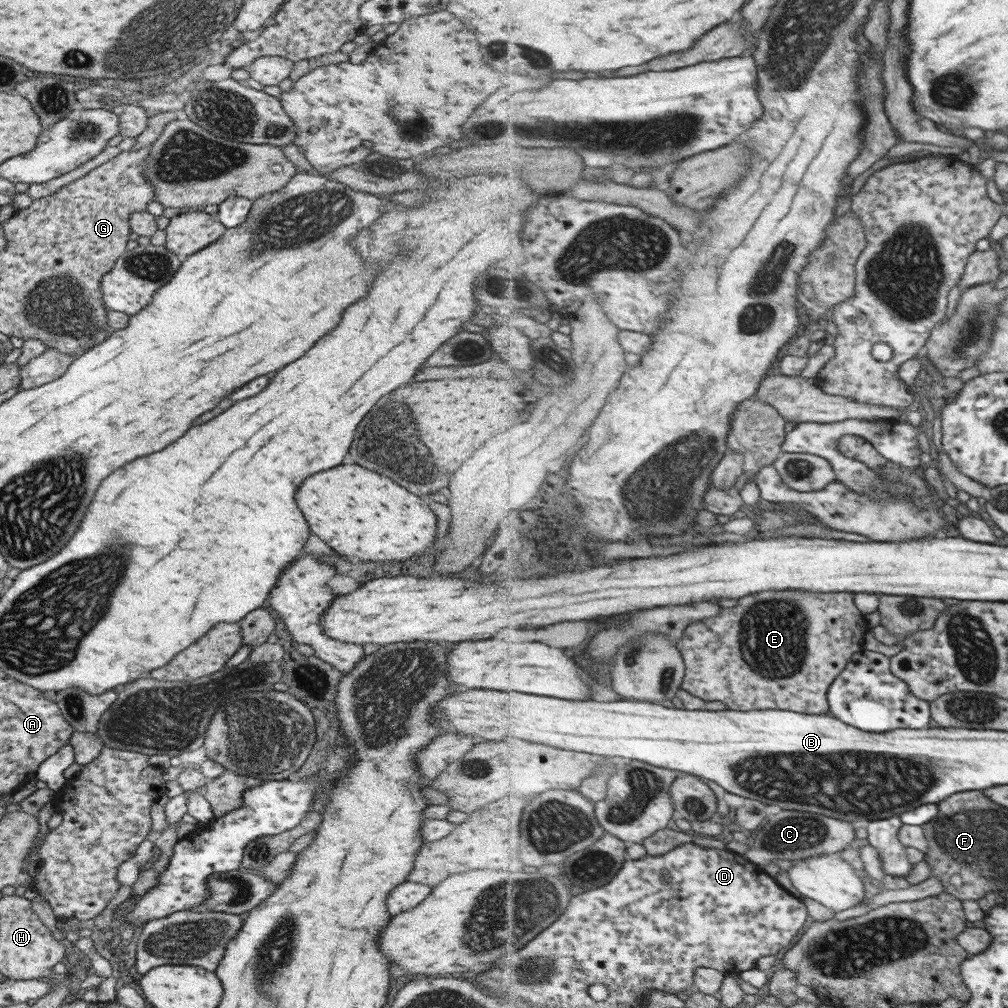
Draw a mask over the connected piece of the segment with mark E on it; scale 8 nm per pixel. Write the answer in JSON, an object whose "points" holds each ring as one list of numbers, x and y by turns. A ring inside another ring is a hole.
{"points":[[779,590,766,591,756,594,750,594,738,600,739,605,732,608,722,608,723,611,715,617,702,619,695,622,686,629,685,637,679,642,678,647,685,655,687,662,687,675,683,688,692,695,703,700,715,700,714,692,718,688,728,694,728,690,736,696,730,698,746,698,748,702,742,704,728,704,730,709,740,711,750,710,793,710,804,714,830,714,831,704,829,693,834,681,845,672,845,669,853,660,853,656,864,651,864,636,871,630,868,620,862,610,856,604,856,593,853,592,829,592,821,593,816,591,798,590],[702,638,706,644,706,658,712,662,722,662,726,656,730,660,730,666,736,666,736,670,756,670,756,672,726,672,726,674,712,674,704,676,704,682,696,682,696,670,702,670],[764,674,790,674,784,678,768,678,770,688,750,688,750,686,760,686,756,684,758,678,764,678],[698,686,716,686,710,690,710,698,704,696,706,688]]}

